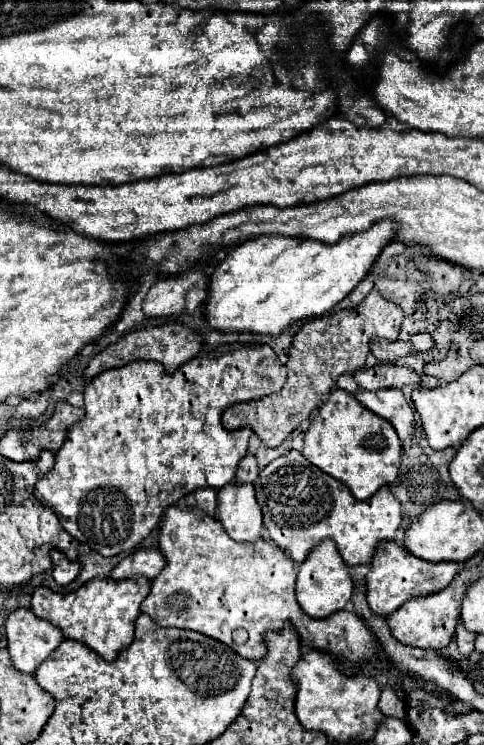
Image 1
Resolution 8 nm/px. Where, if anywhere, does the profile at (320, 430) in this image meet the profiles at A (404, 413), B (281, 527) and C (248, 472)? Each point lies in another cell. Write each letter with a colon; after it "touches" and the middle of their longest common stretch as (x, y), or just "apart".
A: touches (378, 416)
B: touches (339, 480)
C: apart

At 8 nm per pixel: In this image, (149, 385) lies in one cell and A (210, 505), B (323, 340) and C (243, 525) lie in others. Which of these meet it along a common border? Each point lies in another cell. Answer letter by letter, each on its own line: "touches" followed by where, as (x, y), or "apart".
A: touches (201, 488)
B: touches (248, 402)
C: touches (225, 485)

